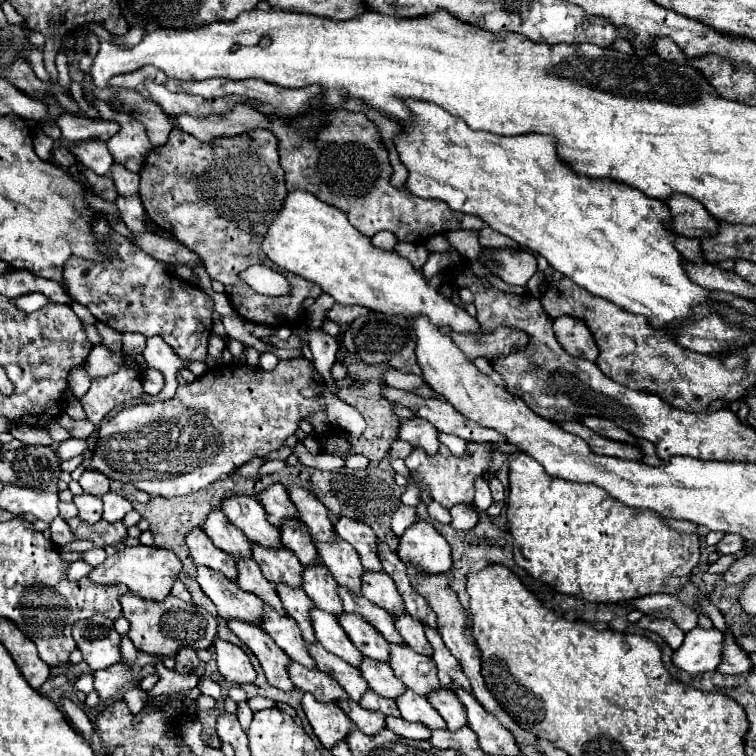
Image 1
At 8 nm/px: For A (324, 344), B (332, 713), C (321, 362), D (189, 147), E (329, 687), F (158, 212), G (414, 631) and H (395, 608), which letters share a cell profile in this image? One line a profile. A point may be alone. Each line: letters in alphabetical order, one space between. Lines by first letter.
A C
B
D F
E
G
H

